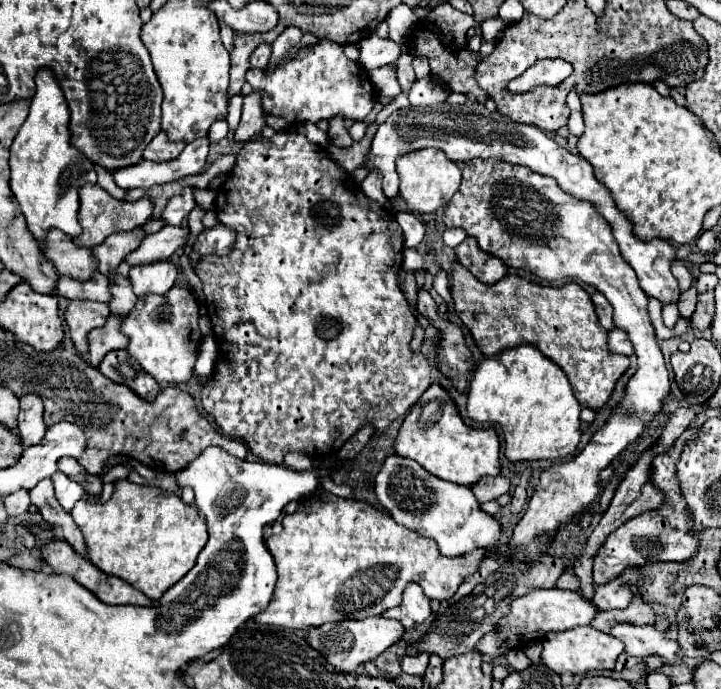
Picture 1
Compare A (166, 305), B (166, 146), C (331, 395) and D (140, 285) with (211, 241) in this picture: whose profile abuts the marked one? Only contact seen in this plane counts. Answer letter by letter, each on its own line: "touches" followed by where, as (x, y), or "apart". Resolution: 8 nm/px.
A: apart
B: apart
C: touches (233, 243)
D: apart

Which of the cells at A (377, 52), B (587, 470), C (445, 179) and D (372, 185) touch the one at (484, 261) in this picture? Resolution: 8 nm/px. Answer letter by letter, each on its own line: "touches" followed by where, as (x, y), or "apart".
A: apart
B: touches (487, 252)
C: apart
D: apart

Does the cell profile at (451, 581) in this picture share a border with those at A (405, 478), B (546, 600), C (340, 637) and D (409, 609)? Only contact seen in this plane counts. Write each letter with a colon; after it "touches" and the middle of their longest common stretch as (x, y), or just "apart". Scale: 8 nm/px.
A: touches (431, 539)
B: apart
C: touches (344, 620)
D: touches (403, 591)

